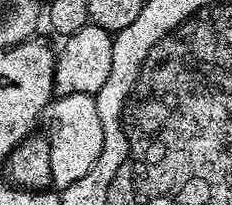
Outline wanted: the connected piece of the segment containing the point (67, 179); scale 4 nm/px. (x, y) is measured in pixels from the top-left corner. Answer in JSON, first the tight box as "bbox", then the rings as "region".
{"bbox":[46,93,104,188],"region":[[[70,93],[57,97],[48,112],[50,126],[46,132],[49,144],[52,184],[58,188],[71,186],[86,176],[100,158],[104,146],[104,128],[97,99],[86,93]]]}

